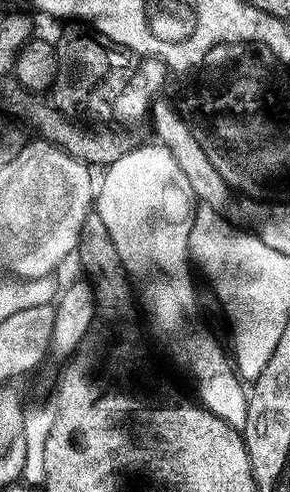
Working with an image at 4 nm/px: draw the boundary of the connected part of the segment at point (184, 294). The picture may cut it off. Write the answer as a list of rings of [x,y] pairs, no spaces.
[[[160,143],[153,144],[154,145],[148,145],[146,147],[137,146],[136,148],[133,148],[133,151],[131,151],[130,154],[124,155],[122,159],[119,159],[116,163],[112,164],[112,166],[105,170],[105,173],[103,174],[105,177],[103,181],[101,178],[94,204],[96,208],[96,215],[106,224],[106,229],[110,233],[111,241],[115,245],[116,253],[119,255],[120,262],[123,264],[125,269],[125,273],[128,274],[131,282],[133,283],[137,304],[139,305],[140,303],[153,331],[168,347],[171,355],[176,359],[177,363],[182,366],[184,370],[188,371],[189,375],[194,379],[199,404],[204,406],[205,409],[210,410],[210,412],[218,418],[222,419],[232,429],[239,429],[242,431],[248,418],[249,392],[245,382],[235,370],[235,366],[233,365],[229,354],[227,357],[221,343],[218,341],[217,338],[219,338],[219,336],[210,330],[205,324],[205,321],[202,319],[202,311],[198,305],[198,289],[197,286],[194,287],[194,281],[190,273],[190,267],[192,268],[192,258],[190,254],[189,239],[191,232],[193,231],[194,218],[198,209],[198,200],[193,193],[192,185],[190,185],[189,181],[187,181],[187,179],[180,173],[176,173],[177,166],[171,151]]]

